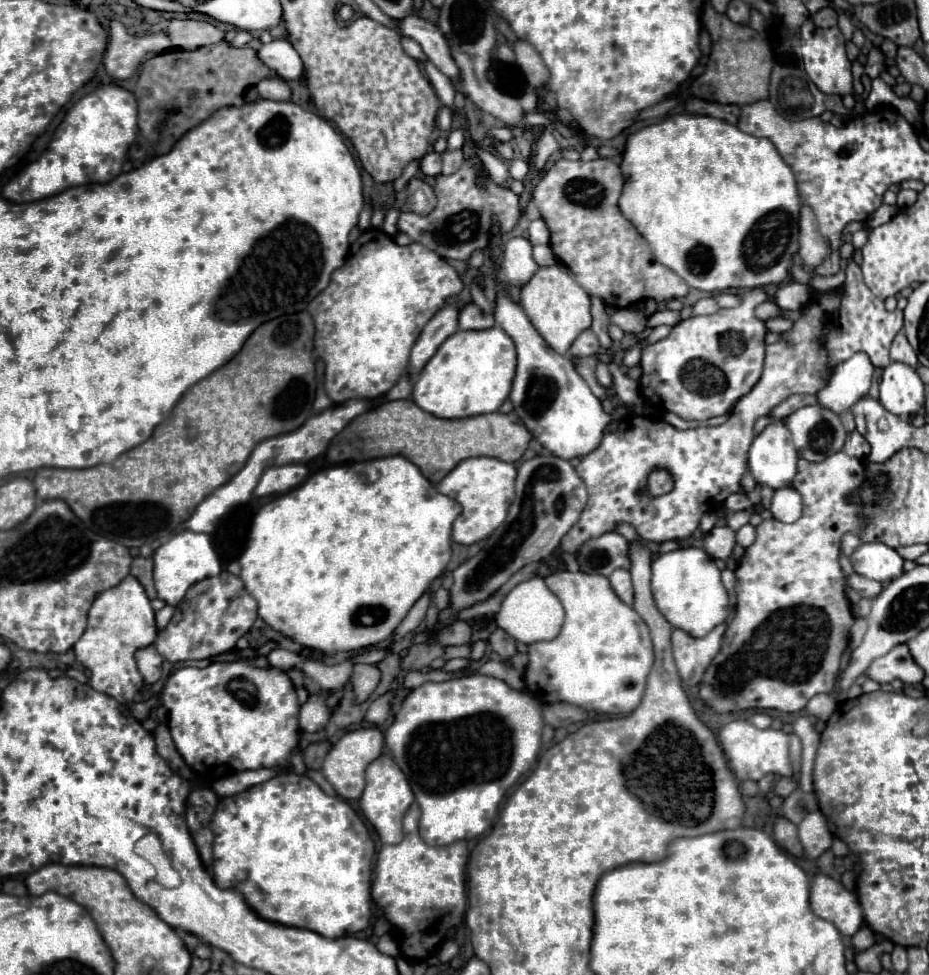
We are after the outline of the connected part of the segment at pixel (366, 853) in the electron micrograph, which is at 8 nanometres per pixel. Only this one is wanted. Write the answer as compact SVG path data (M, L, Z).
M285 771L243 793L223 797L211 819L211 831L215 835L215 885L239 891L261 919L315 931L329 939L355 935L369 927L375 843L367 825L339 795L327 795L309 777Z

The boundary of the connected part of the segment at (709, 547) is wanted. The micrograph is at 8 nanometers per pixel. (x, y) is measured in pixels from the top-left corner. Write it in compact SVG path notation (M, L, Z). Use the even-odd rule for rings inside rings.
M717 525L703 537L703 549L713 559L727 559L733 547L735 547L735 531L731 531L727 525Z

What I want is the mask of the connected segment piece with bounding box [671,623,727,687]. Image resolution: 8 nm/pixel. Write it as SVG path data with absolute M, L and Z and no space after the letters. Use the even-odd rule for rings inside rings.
M721 623L717 625L711 633L707 633L701 639L695 639L687 635L681 629L675 629L671 635L671 645L673 645L673 659L679 669L679 675L685 685L697 685L713 661L715 653L721 649L721 639L725 635L727 625Z

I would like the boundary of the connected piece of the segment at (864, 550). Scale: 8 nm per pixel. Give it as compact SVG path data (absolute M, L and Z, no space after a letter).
M863 543L849 559L855 573L879 583L889 583L903 575L903 557L883 543Z

